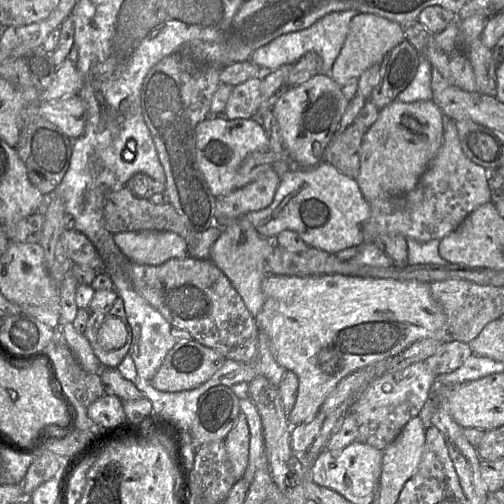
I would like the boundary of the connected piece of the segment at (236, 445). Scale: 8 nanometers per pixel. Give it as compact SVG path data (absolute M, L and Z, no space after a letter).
M240 413L224 441L233 476L239 480L244 476L249 462L250 431L245 414Z

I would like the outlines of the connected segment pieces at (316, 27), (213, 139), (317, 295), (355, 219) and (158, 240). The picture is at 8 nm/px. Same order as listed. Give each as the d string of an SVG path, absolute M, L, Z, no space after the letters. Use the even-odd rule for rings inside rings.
M352 9L330 12L308 28L283 34L255 50L250 56L250 61L263 69L275 70L283 64L293 65L304 54L312 51L322 59L321 71L330 74L333 63L347 39L350 21L359 13L361 12Z
M208 117L196 126L196 160L212 194L218 198L235 189L235 177L244 159L253 152L269 148L266 130L256 118L227 119Z
M339 273L309 276L267 274L262 281L262 291L265 301L255 316L256 323L268 336L277 363L294 372L299 379L296 401L288 412L292 426L315 418L327 396L349 374L396 356L421 339L451 341L447 316L426 282Z
M323 160L311 168L292 169L280 177L272 203L243 217L264 237L274 239L283 230L293 230L312 247L337 254L365 243L365 226L371 206L357 180Z
M131 231L113 234L113 240L121 252L131 261L141 265L161 265L170 259L181 259L188 255L189 245L180 235L171 231Z

